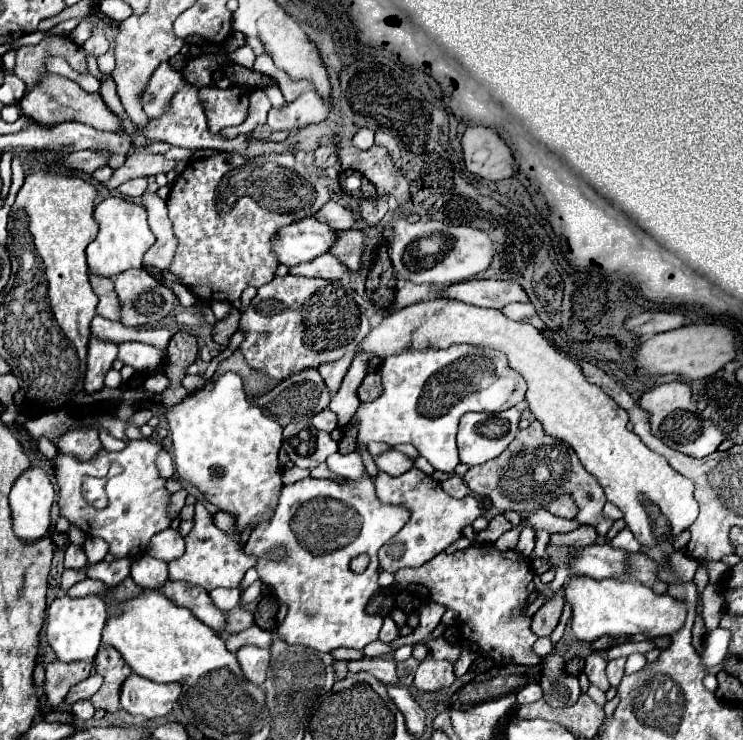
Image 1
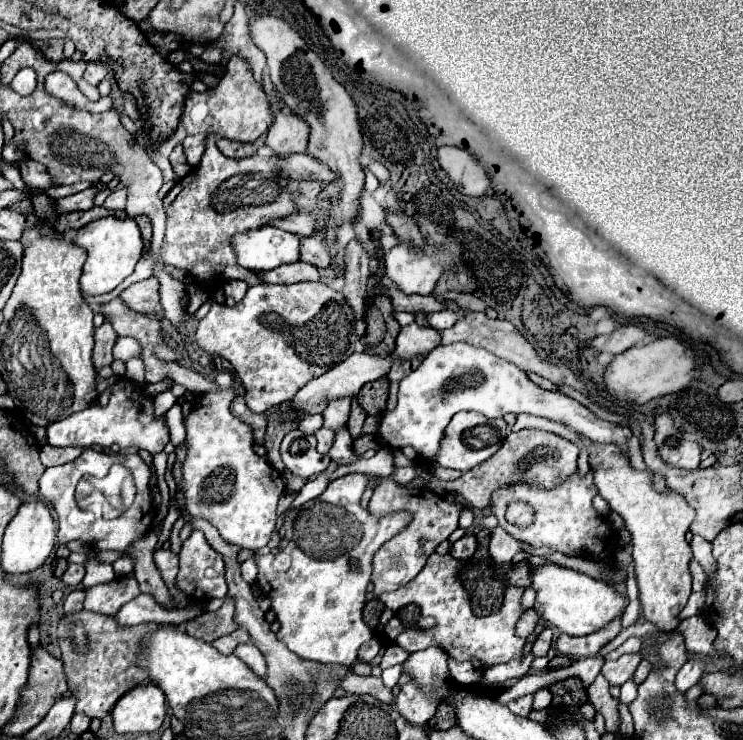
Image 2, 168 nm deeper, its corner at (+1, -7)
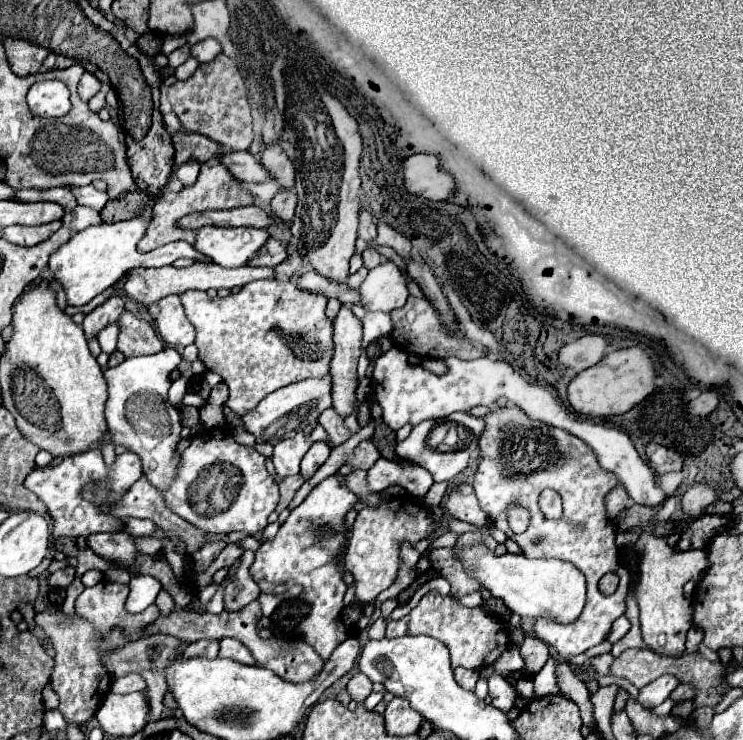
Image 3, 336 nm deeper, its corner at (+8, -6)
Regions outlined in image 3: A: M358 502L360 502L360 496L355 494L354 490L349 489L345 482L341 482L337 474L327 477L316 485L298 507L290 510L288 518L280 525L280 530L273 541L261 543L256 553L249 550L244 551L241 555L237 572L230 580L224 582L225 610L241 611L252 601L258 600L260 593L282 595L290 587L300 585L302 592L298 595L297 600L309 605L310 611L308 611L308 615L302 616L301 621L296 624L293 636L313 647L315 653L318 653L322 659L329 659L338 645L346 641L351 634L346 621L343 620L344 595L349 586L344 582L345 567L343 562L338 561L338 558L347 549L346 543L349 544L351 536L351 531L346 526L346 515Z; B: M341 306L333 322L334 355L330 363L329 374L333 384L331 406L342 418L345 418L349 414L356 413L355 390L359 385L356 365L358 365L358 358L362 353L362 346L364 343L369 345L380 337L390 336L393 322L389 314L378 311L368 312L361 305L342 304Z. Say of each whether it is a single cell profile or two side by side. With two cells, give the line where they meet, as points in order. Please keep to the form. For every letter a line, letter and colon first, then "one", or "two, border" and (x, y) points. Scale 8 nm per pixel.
A: two, border (255, 553), (248, 571), (261, 592)
B: two, border (351, 306), (351, 310), (361, 323), (363, 343)

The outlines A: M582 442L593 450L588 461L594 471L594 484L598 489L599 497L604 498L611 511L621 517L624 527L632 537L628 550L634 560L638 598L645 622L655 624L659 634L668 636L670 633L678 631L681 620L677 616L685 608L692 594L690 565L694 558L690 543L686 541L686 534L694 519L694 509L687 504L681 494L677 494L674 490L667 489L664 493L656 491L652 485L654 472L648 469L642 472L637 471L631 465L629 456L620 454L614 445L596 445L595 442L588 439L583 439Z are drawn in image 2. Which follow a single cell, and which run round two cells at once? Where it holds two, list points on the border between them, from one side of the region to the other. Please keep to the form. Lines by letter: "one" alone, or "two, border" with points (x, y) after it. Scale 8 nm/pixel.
A: one

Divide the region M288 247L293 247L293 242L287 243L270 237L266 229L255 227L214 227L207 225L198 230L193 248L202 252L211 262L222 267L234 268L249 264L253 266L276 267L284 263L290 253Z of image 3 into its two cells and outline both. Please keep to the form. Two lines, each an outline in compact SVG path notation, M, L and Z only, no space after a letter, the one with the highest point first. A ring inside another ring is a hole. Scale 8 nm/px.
M207 225L198 230L193 248L210 258L211 262L234 268L249 264L270 239L266 229Z
M271 238L266 245L262 246L262 250L259 250L258 254L251 258L249 265L274 268L290 257L288 247L293 247L293 242L287 243L280 241L280 239Z

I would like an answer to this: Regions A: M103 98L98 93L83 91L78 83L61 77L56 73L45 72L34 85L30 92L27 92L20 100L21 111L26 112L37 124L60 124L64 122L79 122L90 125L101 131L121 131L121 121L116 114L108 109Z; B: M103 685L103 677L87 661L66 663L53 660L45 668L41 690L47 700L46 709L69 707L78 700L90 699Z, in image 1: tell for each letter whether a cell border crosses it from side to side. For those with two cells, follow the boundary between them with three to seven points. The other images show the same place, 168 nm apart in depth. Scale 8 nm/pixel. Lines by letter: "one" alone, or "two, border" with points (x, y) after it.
A: one
B: two, border (94, 671), (78, 682), (67, 693), (64, 704)

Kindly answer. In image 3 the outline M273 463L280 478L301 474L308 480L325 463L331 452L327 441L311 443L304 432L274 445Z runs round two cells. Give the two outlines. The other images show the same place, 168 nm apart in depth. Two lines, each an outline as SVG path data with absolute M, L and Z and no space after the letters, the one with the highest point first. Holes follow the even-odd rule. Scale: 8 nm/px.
M297 432L294 437L284 439L274 445L273 463L280 478L300 474L301 461L311 447L311 441L304 432Z
M327 441L311 443L310 449L306 452L301 461L300 474L308 480L316 473L316 470L325 463L331 452L331 444Z

